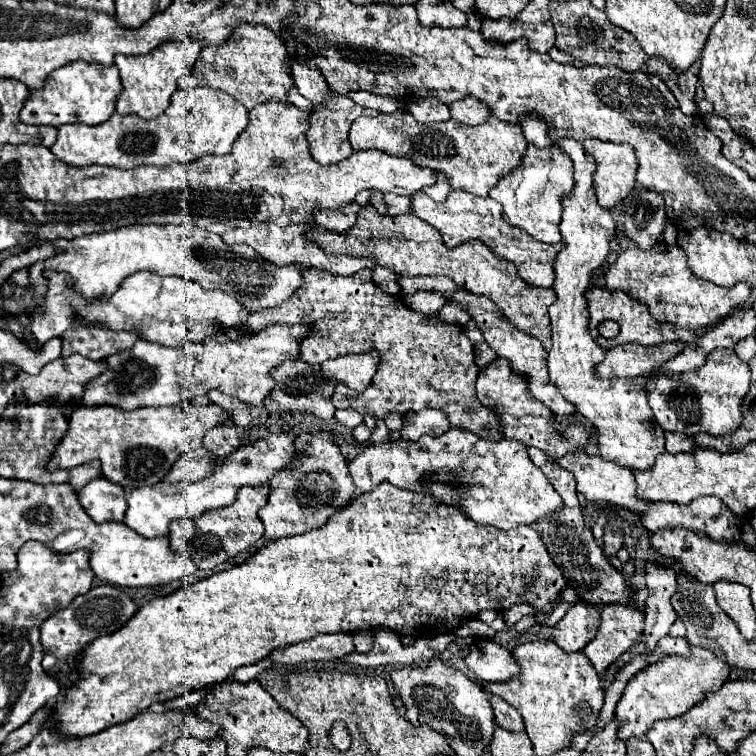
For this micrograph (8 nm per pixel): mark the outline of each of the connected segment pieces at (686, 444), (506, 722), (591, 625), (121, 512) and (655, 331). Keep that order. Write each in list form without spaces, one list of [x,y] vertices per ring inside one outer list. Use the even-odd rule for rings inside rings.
[[[665,433],[665,449],[669,453],[681,453],[681,451],[691,451],[695,447],[693,437],[687,437],[683,433]]]
[[[491,695],[491,705],[495,713],[495,723],[507,731],[523,731],[523,719],[519,717],[519,711],[513,709],[507,701],[499,699],[499,695]]]
[[[577,601],[553,627],[553,641],[565,651],[581,651],[599,629],[601,611],[585,601]]]
[[[101,477],[89,481],[77,495],[85,513],[95,523],[123,521],[127,511],[127,499],[125,499],[125,489],[121,485]]]
[[[591,287],[587,291],[587,301],[589,301],[589,313],[591,313],[591,335],[597,339],[597,343],[605,349],[613,347],[613,345],[619,345],[619,343],[643,343],[643,345],[659,345],[659,343],[667,343],[667,341],[675,341],[677,335],[675,335],[675,325],[673,323],[661,323],[657,321],[647,305],[631,299],[627,293],[621,293],[621,291],[611,291],[607,287]],[[605,319],[613,319],[621,325],[621,331],[615,339],[605,339],[601,337],[599,333],[599,323],[605,321]]]

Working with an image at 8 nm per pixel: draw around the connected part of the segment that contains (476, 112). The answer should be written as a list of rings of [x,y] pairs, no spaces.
[[[474,97],[455,101],[449,109],[451,109],[451,117],[455,121],[467,123],[467,125],[483,123],[491,115],[491,113],[487,113],[487,107],[483,107],[483,103]]]

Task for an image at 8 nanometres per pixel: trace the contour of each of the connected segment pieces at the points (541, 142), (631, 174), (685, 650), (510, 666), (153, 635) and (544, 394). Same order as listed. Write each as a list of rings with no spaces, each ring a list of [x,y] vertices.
[[[533,117],[523,121],[523,135],[527,137],[529,143],[539,145],[539,147],[547,147],[553,143],[553,141],[547,141],[547,131],[545,131],[543,121],[535,121]]]
[[[595,139],[583,141],[583,147],[593,155],[597,169],[593,173],[593,189],[603,209],[617,207],[635,185],[637,157],[629,145],[603,143]]]
[[[665,637],[659,641],[659,649],[667,655],[689,655],[689,641],[685,637]]]
[[[489,639],[473,643],[465,663],[481,681],[487,683],[501,683],[519,675],[519,665],[513,653]]]
[[[383,481],[371,495],[357,497],[347,507],[335,511],[321,529],[271,541],[263,549],[259,549],[251,559],[247,559],[245,563],[241,563],[229,571],[215,573],[189,587],[177,589],[175,593],[151,599],[135,613],[135,617],[125,627],[121,627],[119,631],[115,631],[111,635],[97,637],[75,663],[81,673],[79,685],[71,687],[71,689],[61,687],[61,691],[65,693],[65,699],[55,703],[53,721],[57,723],[57,727],[63,735],[93,735],[93,733],[99,733],[99,731],[111,727],[111,723],[115,725],[115,723],[133,719],[137,713],[141,713],[143,709],[147,709],[153,703],[177,699],[191,689],[205,689],[205,687],[217,685],[217,683],[225,681],[235,669],[239,669],[243,665],[253,665],[279,647],[295,645],[295,643],[307,641],[311,637],[317,637],[321,633],[355,633],[355,631],[369,631],[375,627],[389,627],[397,635],[409,635],[409,637],[413,635],[415,639],[431,637],[437,633],[449,633],[449,631],[457,629],[459,623],[463,623],[469,617],[475,617],[483,609],[507,611],[515,603],[529,601],[537,611],[545,613],[553,607],[553,603],[557,601],[557,597],[563,589],[565,589],[565,577],[559,573],[557,565],[551,561],[547,547],[543,545],[539,533],[533,527],[523,527],[523,537],[509,537],[509,533],[503,529],[495,529],[491,525],[479,525],[479,523],[471,521],[461,509],[456,510],[449,506],[448,511],[448,506],[438,503],[429,491],[423,491],[423,489],[421,492],[405,491]]]
[[[399,277],[399,285],[403,287],[403,291],[407,295],[413,295],[415,291],[427,291],[427,289],[435,289],[439,293],[443,293],[447,299],[459,301],[463,307],[469,309],[471,317],[477,321],[477,325],[483,331],[485,341],[489,343],[489,347],[499,355],[505,357],[511,365],[511,369],[515,369],[515,373],[523,373],[529,377],[531,383],[531,391],[535,393],[535,397],[539,397],[555,415],[571,415],[575,413],[575,407],[559,393],[559,389],[549,381],[549,371],[547,371],[547,349],[531,335],[521,333],[505,315],[503,311],[487,297],[479,297],[473,293],[467,293],[463,289],[457,289],[457,285],[447,279],[447,277]]]

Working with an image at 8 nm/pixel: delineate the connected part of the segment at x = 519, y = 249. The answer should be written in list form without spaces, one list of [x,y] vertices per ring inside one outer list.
[[[451,191],[449,197],[445,199],[445,203],[435,203],[425,193],[415,193],[411,197],[411,207],[413,207],[413,213],[417,217],[427,221],[429,225],[433,225],[441,233],[447,247],[461,245],[463,241],[469,241],[469,239],[479,239],[493,253],[503,255],[505,259],[513,261],[517,267],[517,273],[523,281],[527,281],[531,285],[539,285],[539,287],[551,287],[555,283],[553,263],[555,263],[555,257],[559,253],[561,243],[547,245],[547,243],[533,239],[523,229],[511,227],[507,221],[503,221],[501,205],[497,201],[493,201],[491,197],[479,199],[479,197],[471,197],[469,193],[453,193]]]

